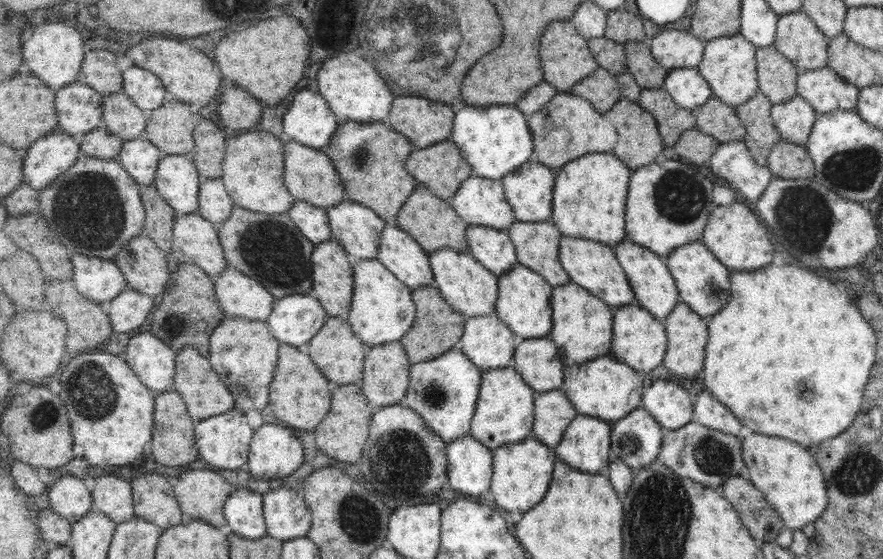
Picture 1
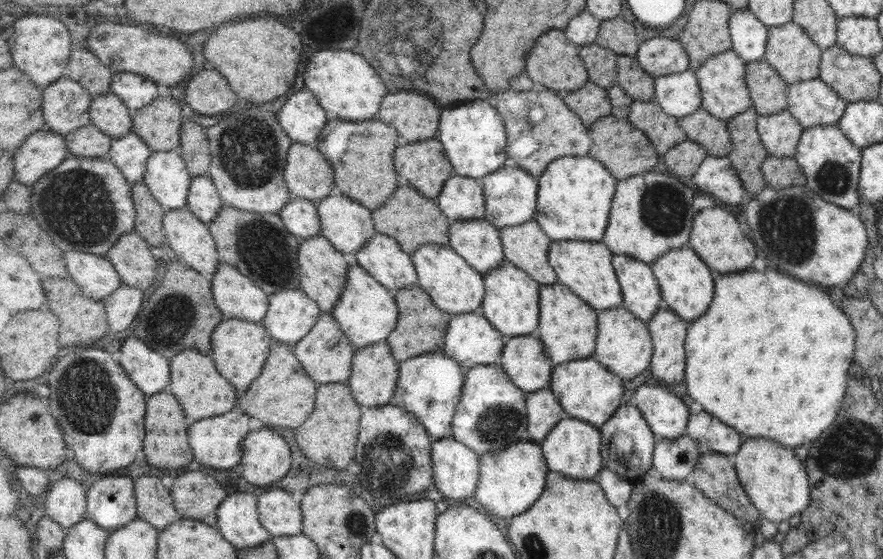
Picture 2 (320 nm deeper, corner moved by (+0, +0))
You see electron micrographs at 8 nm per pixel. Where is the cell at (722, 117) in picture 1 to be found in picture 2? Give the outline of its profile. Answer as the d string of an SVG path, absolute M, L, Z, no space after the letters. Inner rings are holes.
M701 108L688 117L681 117L678 122L688 134L688 139L704 146L709 155L728 156L732 152L734 144L727 120Z

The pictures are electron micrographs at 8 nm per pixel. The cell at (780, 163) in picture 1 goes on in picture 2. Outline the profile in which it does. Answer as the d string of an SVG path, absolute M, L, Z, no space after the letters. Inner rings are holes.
M769 156L762 166L764 179L775 190L785 187L804 186L804 173L793 157Z

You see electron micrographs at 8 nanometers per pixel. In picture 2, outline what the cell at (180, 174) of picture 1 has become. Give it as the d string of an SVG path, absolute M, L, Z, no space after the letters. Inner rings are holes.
M179 150L154 151L143 182L161 204L185 209L194 177Z

